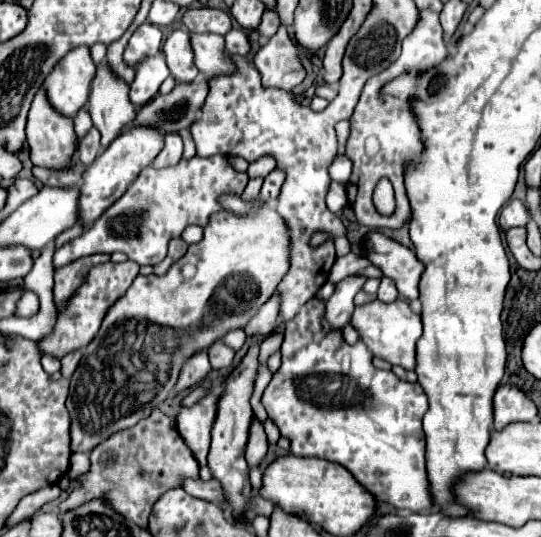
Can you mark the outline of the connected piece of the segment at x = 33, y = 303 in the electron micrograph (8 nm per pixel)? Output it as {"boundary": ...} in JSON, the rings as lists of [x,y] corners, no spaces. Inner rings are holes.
{"boundary":[[[24,289],[24,295],[20,297],[18,305],[16,305],[16,317],[32,317],[36,315],[40,309],[40,301],[38,301],[38,295],[30,289]]]}

